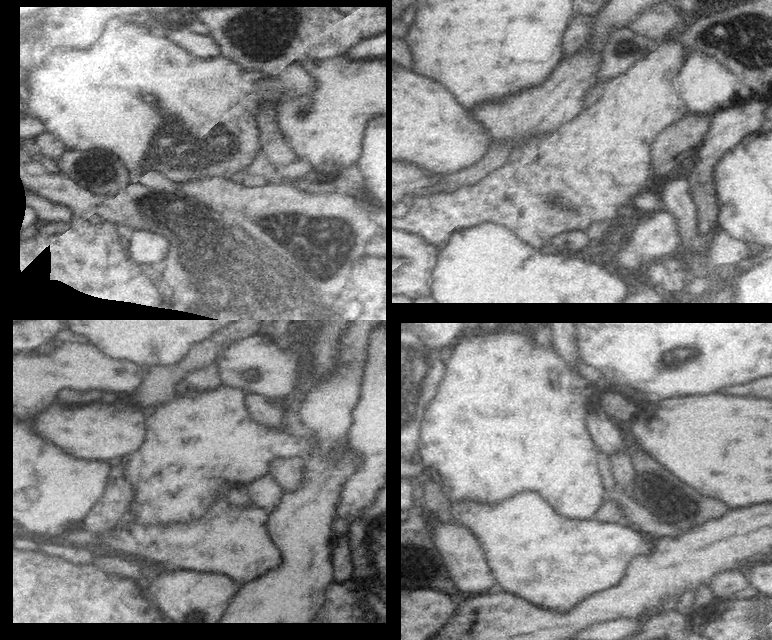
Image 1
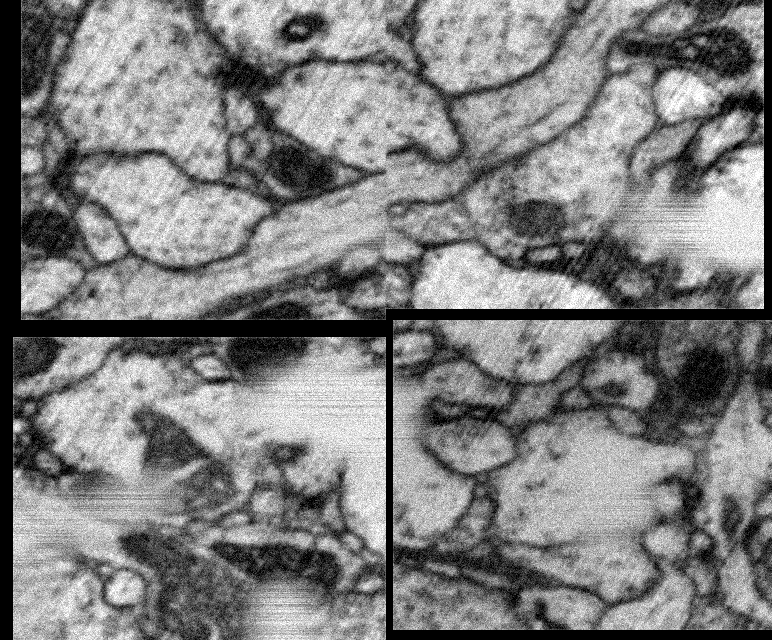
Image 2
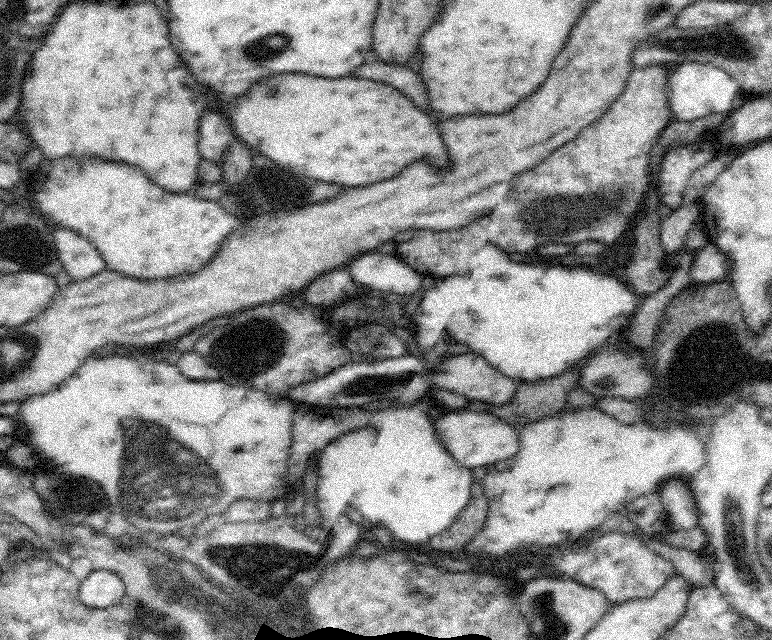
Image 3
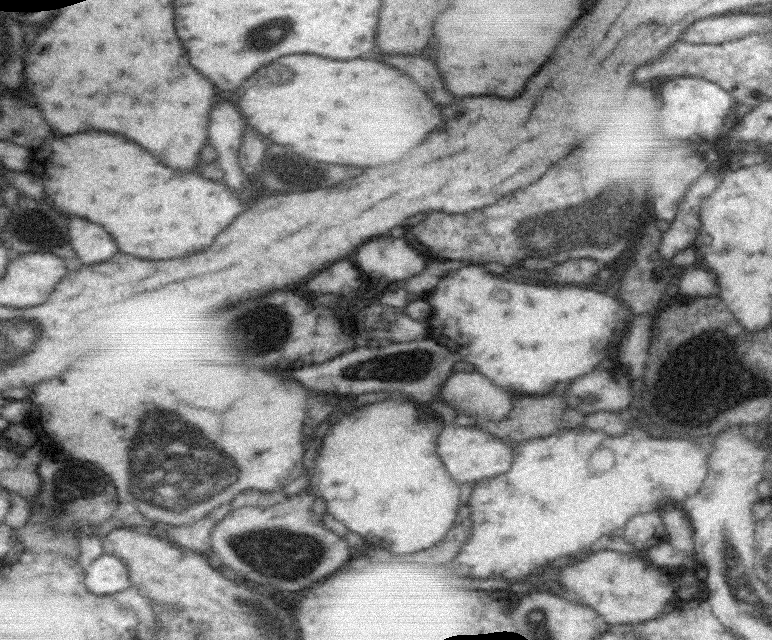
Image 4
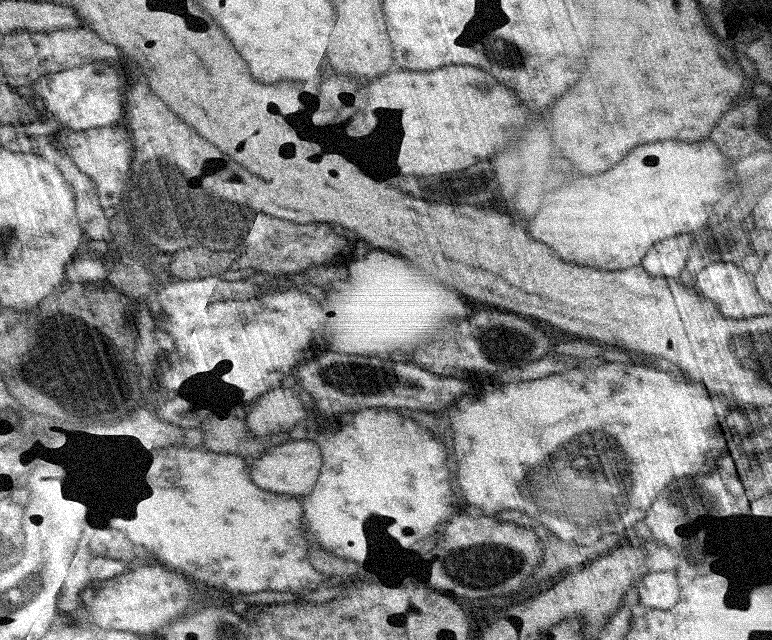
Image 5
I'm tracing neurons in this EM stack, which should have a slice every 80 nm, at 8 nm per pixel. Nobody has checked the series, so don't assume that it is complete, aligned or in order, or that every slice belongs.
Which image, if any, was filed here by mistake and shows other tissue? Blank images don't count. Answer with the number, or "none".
none

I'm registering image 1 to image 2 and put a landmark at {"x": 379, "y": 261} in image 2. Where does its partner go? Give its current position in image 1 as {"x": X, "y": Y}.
{"x": 749, "y": 592}

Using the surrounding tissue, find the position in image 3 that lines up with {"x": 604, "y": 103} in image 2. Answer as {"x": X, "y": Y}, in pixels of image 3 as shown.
{"x": 620, "y": 99}

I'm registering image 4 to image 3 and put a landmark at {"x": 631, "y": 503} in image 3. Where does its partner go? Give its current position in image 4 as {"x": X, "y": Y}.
{"x": 623, "y": 519}

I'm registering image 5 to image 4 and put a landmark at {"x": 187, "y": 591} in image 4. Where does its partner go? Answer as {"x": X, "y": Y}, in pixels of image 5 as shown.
{"x": 577, "y": 604}

